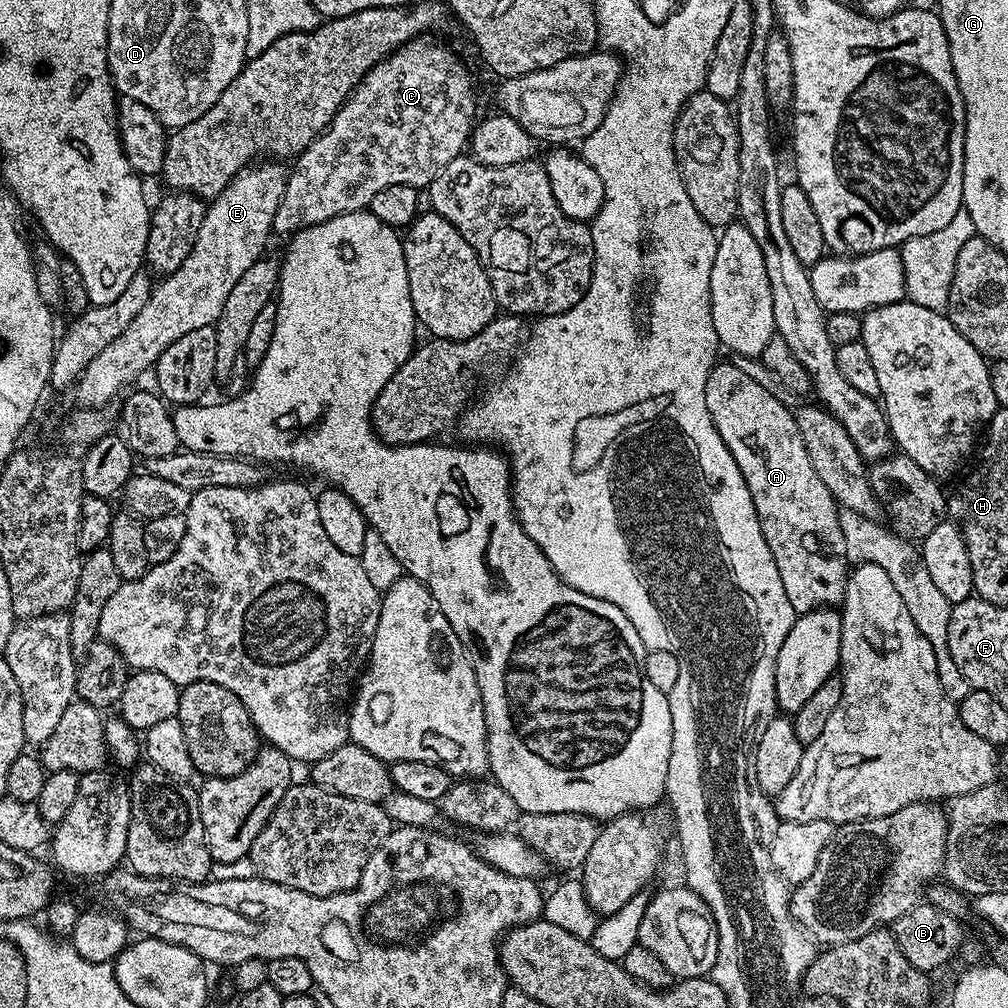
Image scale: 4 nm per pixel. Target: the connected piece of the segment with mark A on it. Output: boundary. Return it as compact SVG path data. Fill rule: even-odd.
M717 362L706 378L706 410L710 410L710 418L718 434L722 434L722 442L726 442L730 454L734 454L742 478L746 478L750 498L754 498L756 517L762 526L766 546L770 546L770 554L774 554L774 566L778 566L778 574L782 574L782 587L786 590L786 598L790 598L790 606L794 606L797 614L840 606L844 602L850 561L838 522L838 505L806 455L793 409L788 409L774 393L772 388L758 386L750 374L742 374L734 362Z

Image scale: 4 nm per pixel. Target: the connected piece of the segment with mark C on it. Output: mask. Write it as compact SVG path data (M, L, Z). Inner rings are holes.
M428 34L415 36L410 42L402 45L397 52L392 52L384 60L379 60L364 75L364 81L352 91L352 95L338 110L338 114L334 114L334 118L324 129L323 134L307 150L295 157L293 164L296 165L291 165L288 181L286 182L286 194L282 194L282 202L278 206L278 214L274 214L273 233L285 232L285 234L291 234L299 232L302 228L308 228L311 224L326 222L338 214L365 211L371 205L374 194L379 194L381 190L386 190L386 186L402 186L405 184L421 190L427 189L428 183L442 170L446 170L446 166L450 166L450 162L454 162L454 158L458 158L469 147L474 121L477 119L476 92L472 89L472 76L468 73L467 66L446 45L435 44L431 40L432 38Z

